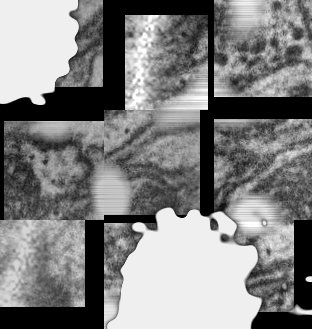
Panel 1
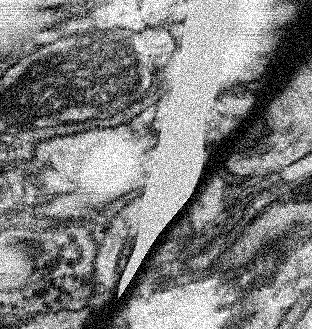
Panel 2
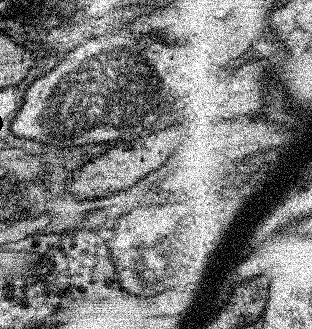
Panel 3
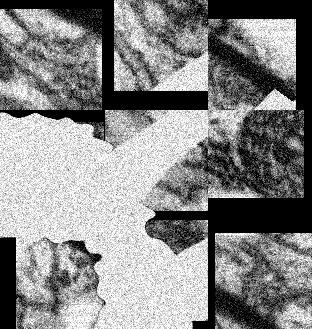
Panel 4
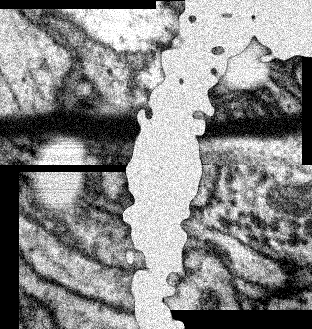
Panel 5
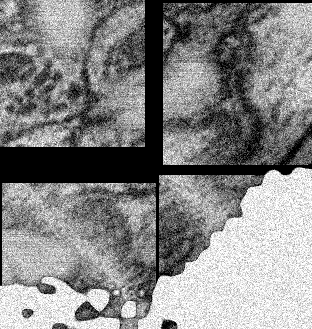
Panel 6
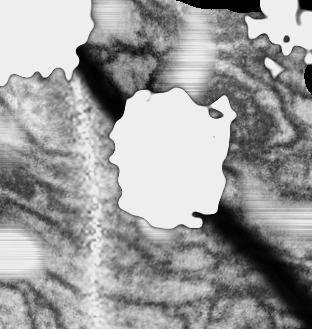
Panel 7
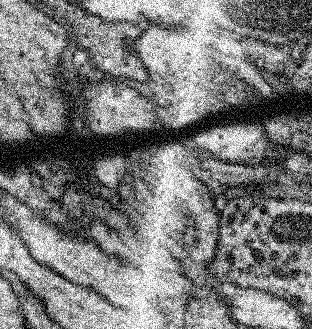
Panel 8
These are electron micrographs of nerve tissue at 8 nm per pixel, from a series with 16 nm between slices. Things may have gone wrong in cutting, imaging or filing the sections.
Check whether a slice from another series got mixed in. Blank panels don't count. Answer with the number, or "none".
none

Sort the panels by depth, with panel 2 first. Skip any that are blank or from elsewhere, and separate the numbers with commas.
2, 4, 6, 8, 7, 5, 3, 1

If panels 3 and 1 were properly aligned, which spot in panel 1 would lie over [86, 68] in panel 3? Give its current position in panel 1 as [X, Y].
[283, 174]

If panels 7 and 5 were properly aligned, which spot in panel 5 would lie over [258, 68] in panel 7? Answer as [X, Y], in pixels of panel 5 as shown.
[281, 75]

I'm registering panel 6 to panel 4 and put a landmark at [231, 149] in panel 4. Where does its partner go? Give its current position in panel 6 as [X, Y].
[139, 239]

